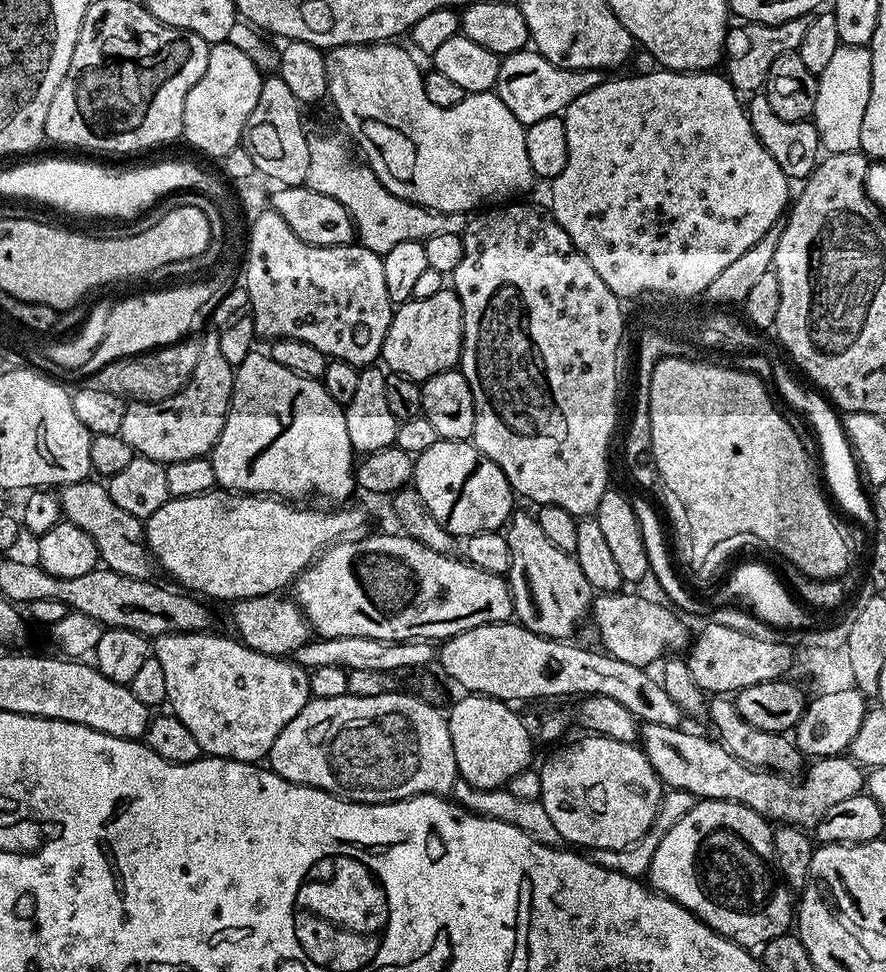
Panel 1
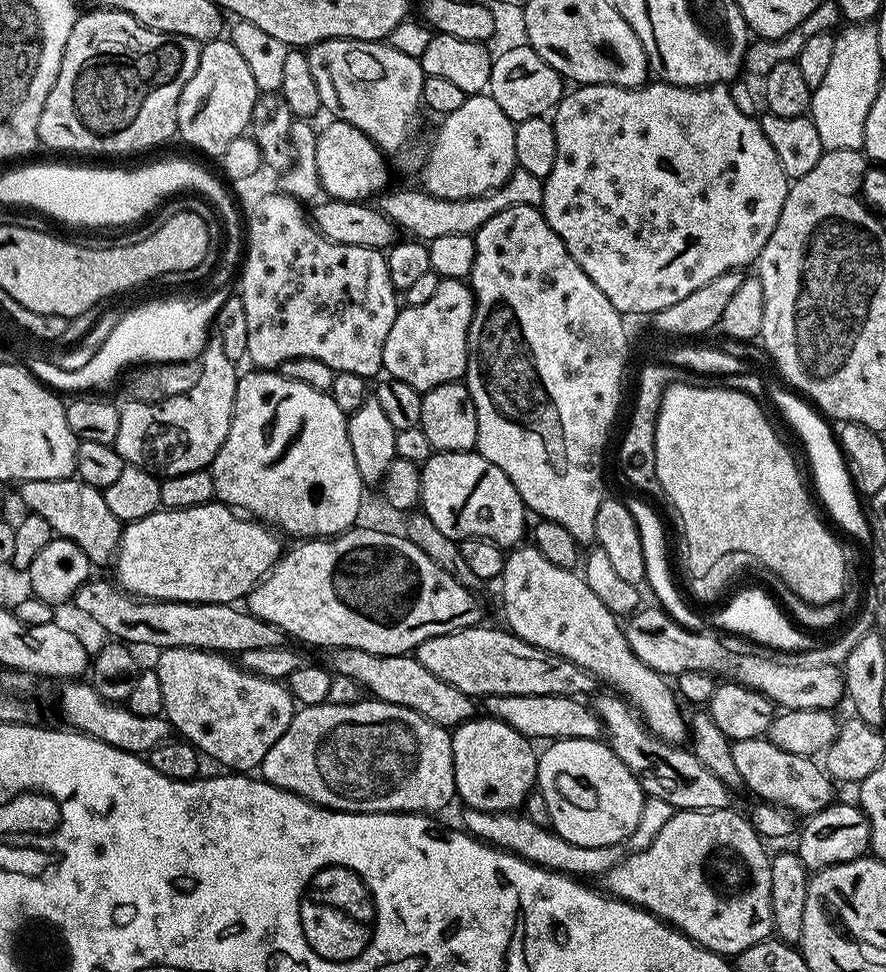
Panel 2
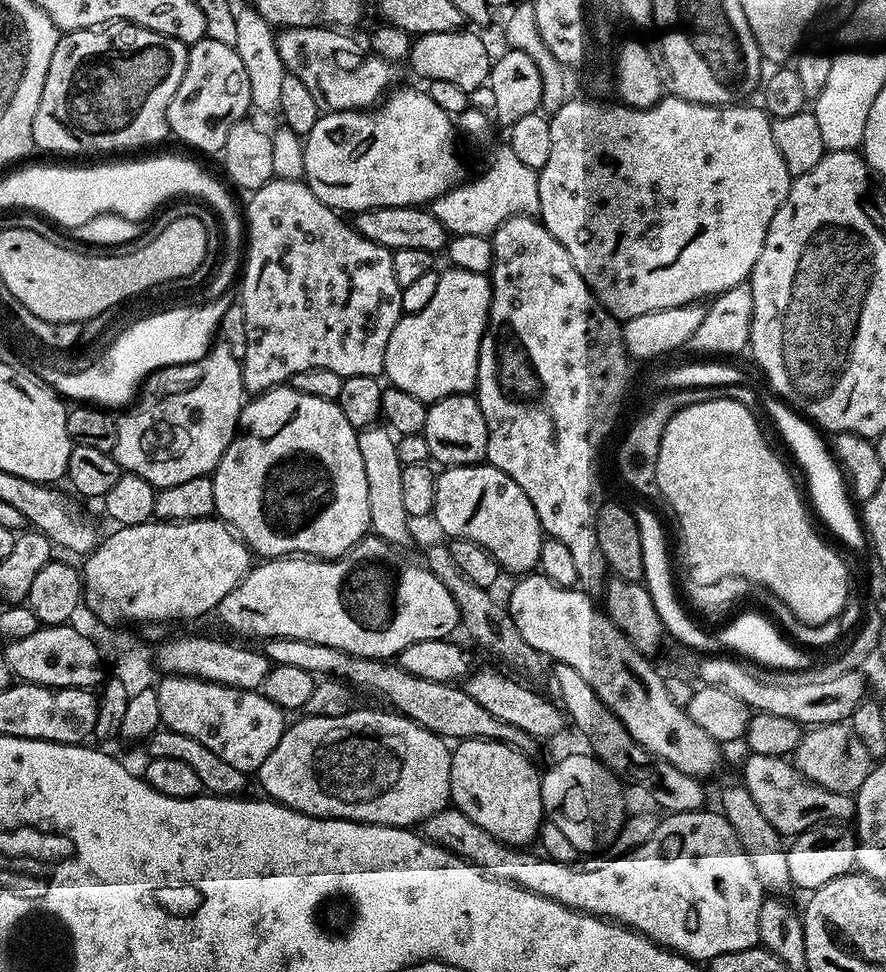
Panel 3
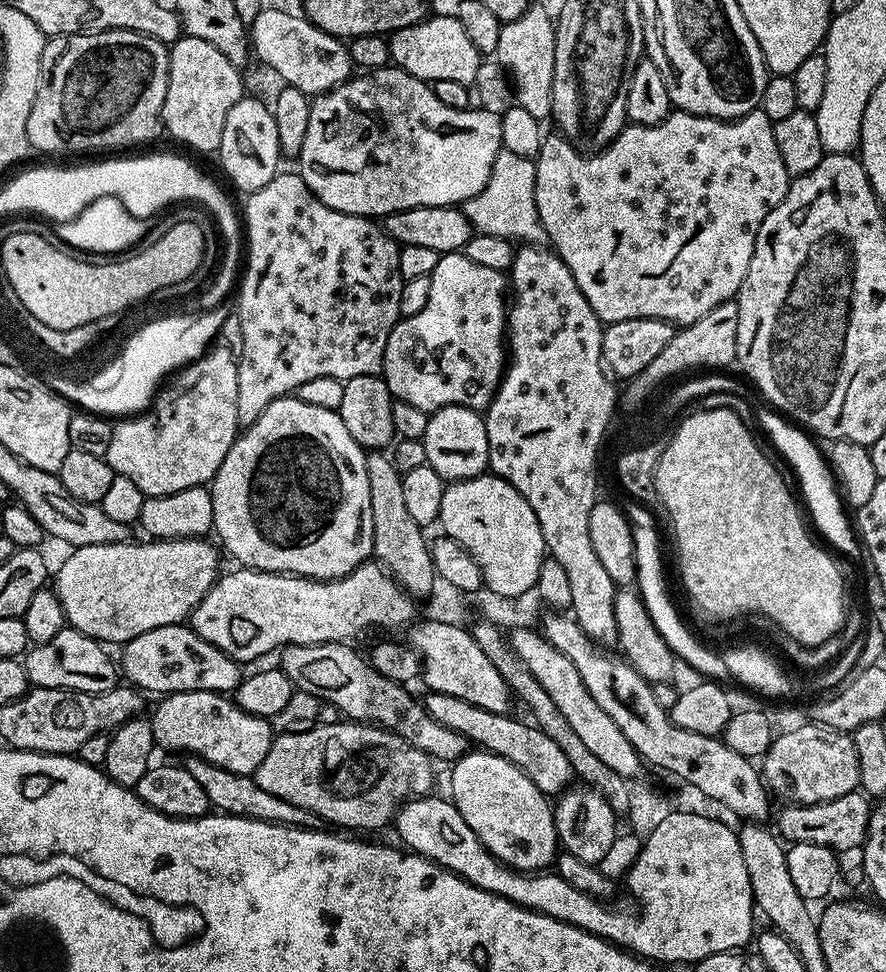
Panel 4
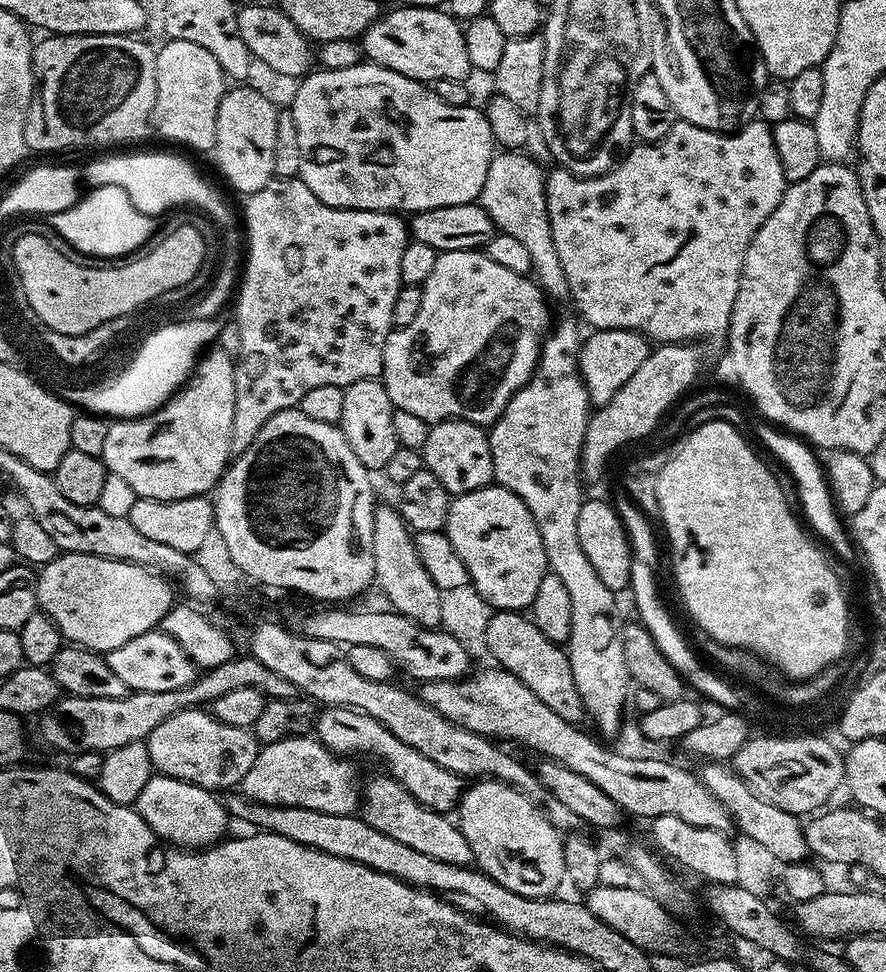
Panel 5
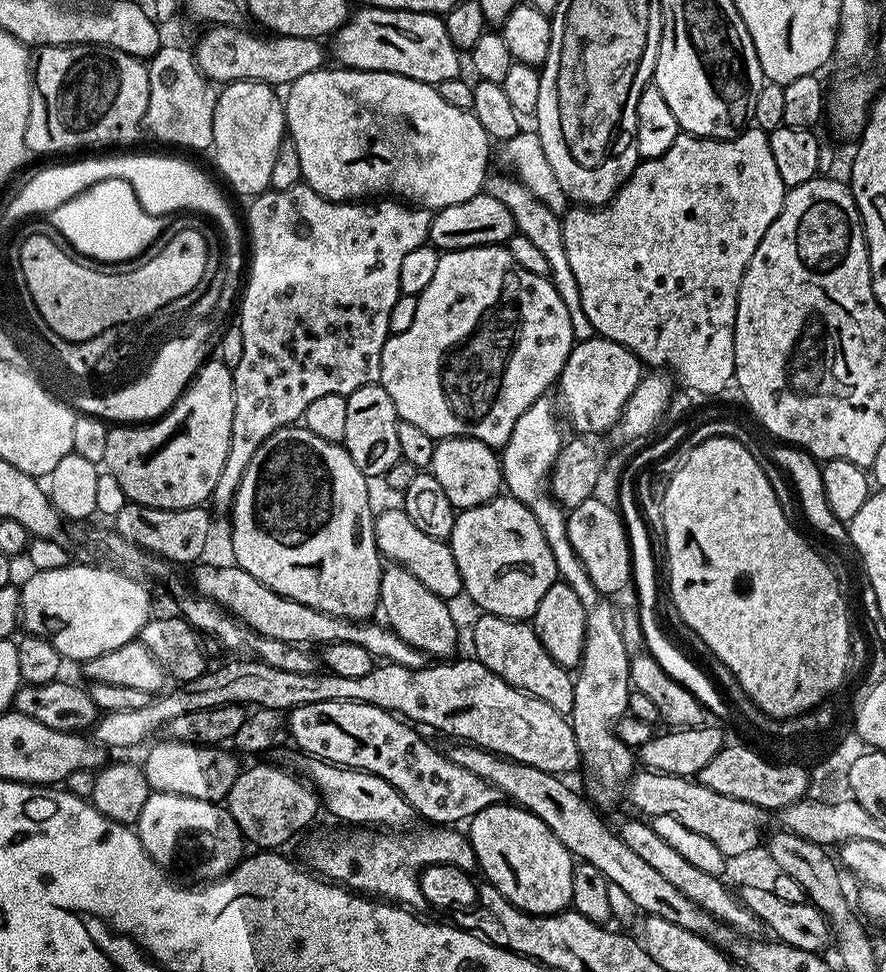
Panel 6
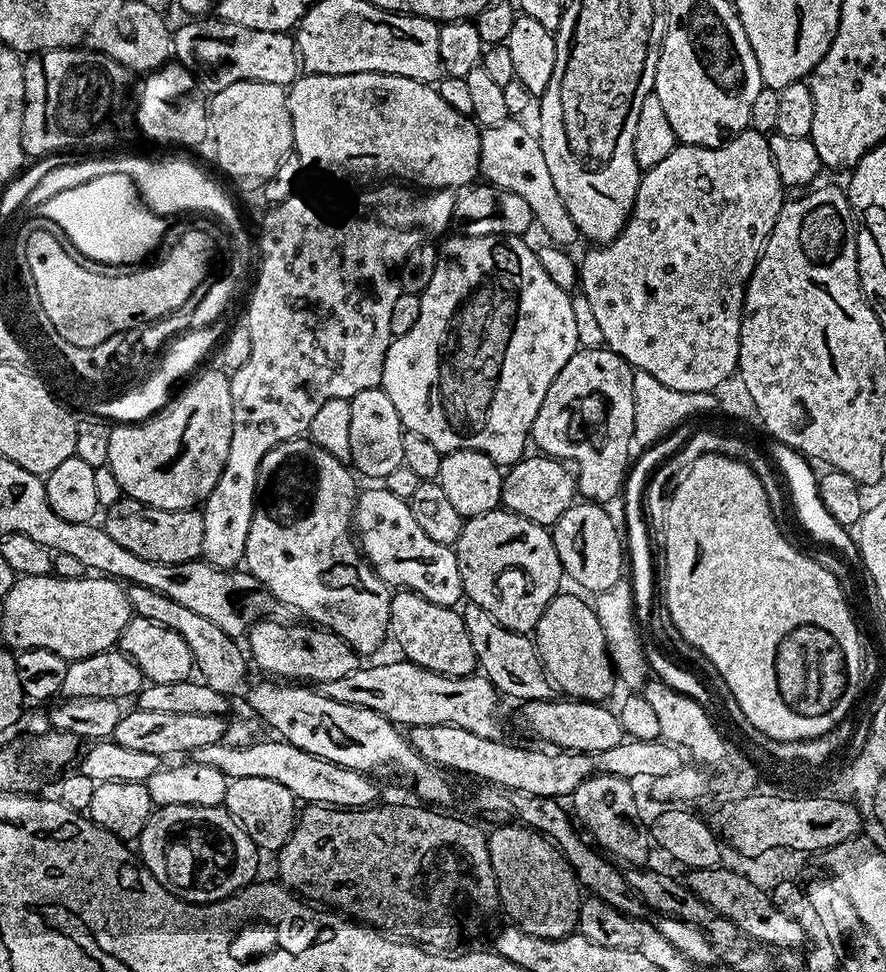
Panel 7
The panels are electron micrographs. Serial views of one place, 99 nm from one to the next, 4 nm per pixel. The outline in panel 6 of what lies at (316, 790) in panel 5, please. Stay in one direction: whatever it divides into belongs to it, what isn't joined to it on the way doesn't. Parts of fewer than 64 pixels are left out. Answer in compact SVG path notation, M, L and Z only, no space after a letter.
M256 764L241 771L226 807L249 845L257 844L255 847L260 850L280 850L295 832L302 831L315 818L322 805L316 789L295 771L287 772L276 764Z

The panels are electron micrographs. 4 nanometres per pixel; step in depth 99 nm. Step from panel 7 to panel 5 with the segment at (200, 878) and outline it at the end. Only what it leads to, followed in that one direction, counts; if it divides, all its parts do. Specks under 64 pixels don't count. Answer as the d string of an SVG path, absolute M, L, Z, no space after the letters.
M154 774L134 805L137 814L154 830L161 841L181 850L203 850L225 839L224 832L230 825L228 809L215 792L207 792L202 786L194 786L185 780Z

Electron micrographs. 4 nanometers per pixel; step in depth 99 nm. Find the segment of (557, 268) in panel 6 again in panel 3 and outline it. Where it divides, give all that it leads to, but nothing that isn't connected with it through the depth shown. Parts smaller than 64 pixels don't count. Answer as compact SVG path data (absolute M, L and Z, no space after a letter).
M507 142L492 156L492 165L477 180L465 179L448 192L430 201L430 210L438 222L452 236L478 234L491 237L502 222L515 216L536 216L540 211L538 202L539 171L526 166L514 155Z

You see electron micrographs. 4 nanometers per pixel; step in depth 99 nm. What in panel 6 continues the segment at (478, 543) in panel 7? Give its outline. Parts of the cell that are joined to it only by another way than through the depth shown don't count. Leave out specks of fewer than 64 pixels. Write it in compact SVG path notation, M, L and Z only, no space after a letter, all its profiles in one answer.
M507 494L495 496L482 506L457 511L450 547L454 562L458 562L458 574L462 574L463 595L469 596L480 607L481 613L490 616L531 621L538 610L538 602L542 602L546 590L550 590L550 586L558 580L554 554L550 554L550 546L546 546L546 538L542 538L542 529L534 514L530 514L522 502Z

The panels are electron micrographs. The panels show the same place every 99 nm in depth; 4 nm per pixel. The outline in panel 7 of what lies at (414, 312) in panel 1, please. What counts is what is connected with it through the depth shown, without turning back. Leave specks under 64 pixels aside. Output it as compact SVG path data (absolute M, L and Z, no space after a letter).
M457 236L439 249L436 258L434 278L430 278L430 286L420 293L420 309L418 322L406 330L406 334L395 337L388 346L382 370L382 387L390 394L390 402L394 402L394 410L398 410L398 418L405 429L414 434L422 434L433 446L443 454L458 450L474 450L486 454L494 463L501 466L511 466L519 462L525 455L530 444L530 433L534 426L534 418L538 418L538 410L542 410L542 398L546 398L546 390L558 378L562 366L570 362L570 358L580 348L578 330L574 327L574 306L572 296L562 286L554 283L554 278L542 270L542 262L536 257L536 248L527 244L527 239L519 236Z

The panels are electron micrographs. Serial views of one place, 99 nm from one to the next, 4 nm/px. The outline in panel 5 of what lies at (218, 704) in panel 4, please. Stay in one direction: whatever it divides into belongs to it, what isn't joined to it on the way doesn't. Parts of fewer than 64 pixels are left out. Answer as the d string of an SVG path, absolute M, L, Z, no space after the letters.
M187 708L178 714L170 714L166 722L160 723L155 730L150 730L147 738L148 753L153 769L159 775L178 778L190 782L194 786L202 786L207 792L223 793L235 789L246 778L250 766L254 766L254 758L258 758L262 745L256 740L252 728L226 726L214 718L211 711L204 708Z

